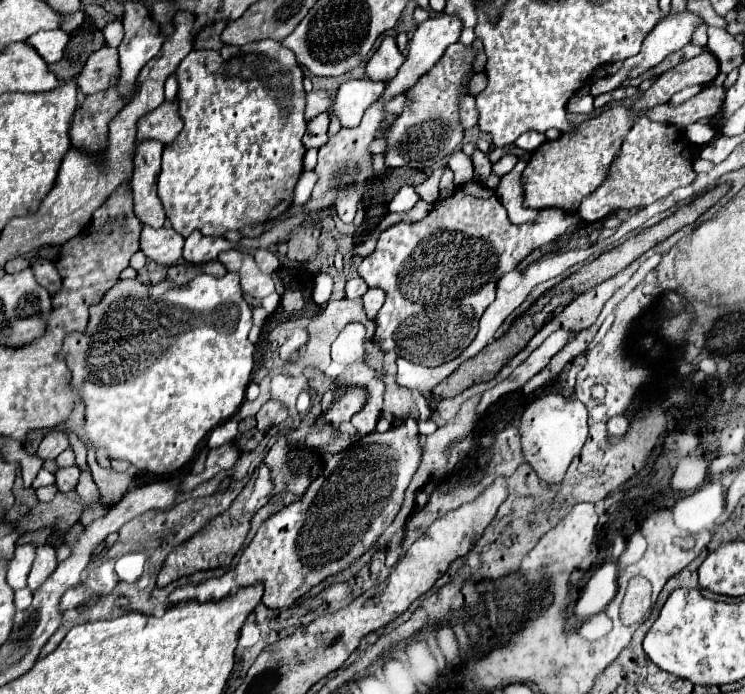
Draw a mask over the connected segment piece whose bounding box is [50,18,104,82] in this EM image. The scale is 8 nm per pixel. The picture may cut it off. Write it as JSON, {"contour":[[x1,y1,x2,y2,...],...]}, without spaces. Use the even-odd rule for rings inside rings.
{"contour":[[86,18,76,32,70,34,70,42,66,46,64,58,56,64,50,64,50,70,58,76,58,80,68,82,78,76,78,72,84,68,88,56,96,52,100,46,104,46,104,36,94,24]]}

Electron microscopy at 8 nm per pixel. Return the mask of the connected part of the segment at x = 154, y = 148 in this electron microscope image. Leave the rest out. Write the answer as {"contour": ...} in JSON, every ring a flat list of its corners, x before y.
{"contour":[[148,140,138,144,134,156,132,192,134,192,134,212,142,224,152,228,162,228,166,224,164,208,156,194,156,180,161,170,164,144,158,140]]}

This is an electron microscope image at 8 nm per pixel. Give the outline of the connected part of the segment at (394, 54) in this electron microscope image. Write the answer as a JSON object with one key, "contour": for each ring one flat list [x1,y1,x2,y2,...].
{"contour":[[386,36,380,44,380,48,372,54,372,58,366,64,366,76,370,80,380,80,380,82,388,82,392,80,400,66,404,64,404,56,396,46,396,40,392,36]]}

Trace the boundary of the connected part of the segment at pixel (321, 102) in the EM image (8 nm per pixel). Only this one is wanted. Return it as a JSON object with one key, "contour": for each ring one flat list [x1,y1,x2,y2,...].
{"contour":[[312,90,306,98,306,120,312,120,314,116,328,112,332,106,332,98,326,90]]}

